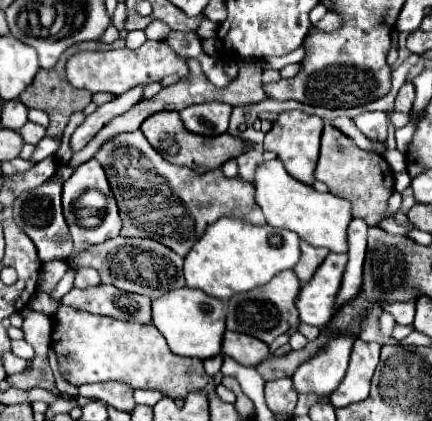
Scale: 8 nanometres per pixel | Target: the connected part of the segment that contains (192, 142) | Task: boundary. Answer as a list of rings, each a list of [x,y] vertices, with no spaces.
[[[161,111],[151,115],[149,119],[143,121],[141,125],[143,135],[147,137],[147,141],[153,145],[153,149],[165,157],[169,163],[173,165],[181,165],[181,167],[189,167],[197,173],[205,173],[205,171],[213,171],[217,167],[221,167],[225,161],[229,159],[237,159],[241,153],[245,153],[245,149],[249,147],[249,143],[241,137],[233,137],[229,133],[223,133],[219,137],[197,137],[193,133],[189,133],[177,111]]]

